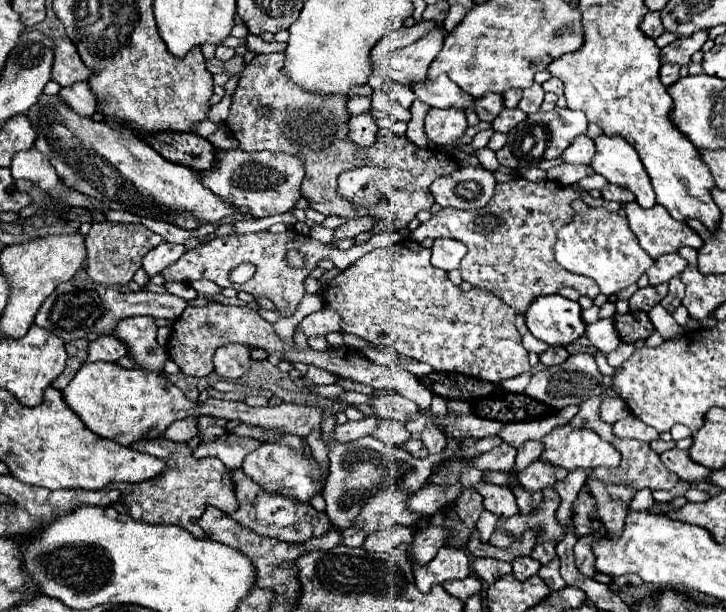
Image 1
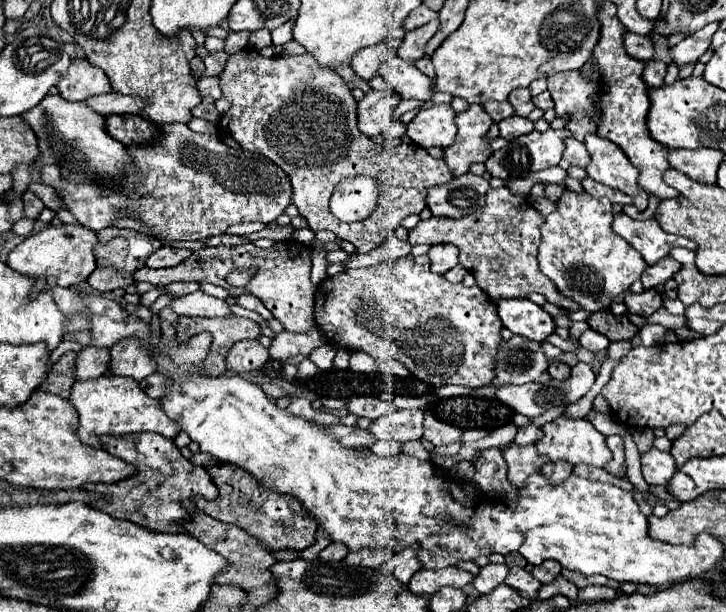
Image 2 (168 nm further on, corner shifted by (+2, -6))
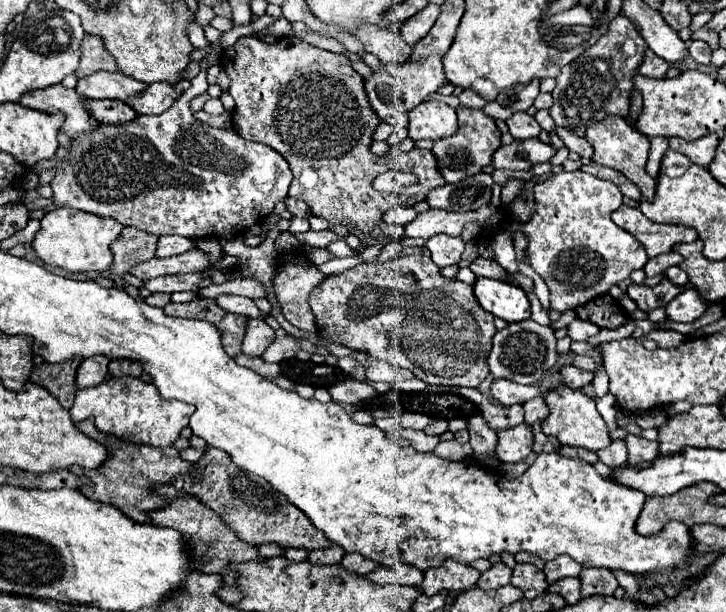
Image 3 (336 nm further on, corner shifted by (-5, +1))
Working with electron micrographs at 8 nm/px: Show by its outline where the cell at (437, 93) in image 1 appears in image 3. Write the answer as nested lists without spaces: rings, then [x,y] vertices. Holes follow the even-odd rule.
[[[363,24],[355,36],[361,40],[365,50],[375,54],[383,64],[405,62],[411,54],[411,46],[405,44],[399,34],[377,24]]]

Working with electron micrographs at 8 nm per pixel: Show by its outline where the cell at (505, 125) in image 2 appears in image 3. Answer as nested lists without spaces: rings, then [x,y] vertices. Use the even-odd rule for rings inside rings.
[[[515,112],[507,122],[509,134],[515,140],[525,140],[525,138],[537,138],[541,132],[541,126],[537,124],[537,120],[525,112]]]

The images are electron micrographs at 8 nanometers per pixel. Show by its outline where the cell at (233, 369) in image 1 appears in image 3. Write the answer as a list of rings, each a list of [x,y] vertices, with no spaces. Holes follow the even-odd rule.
[[[249,318],[241,352],[247,356],[261,356],[273,340],[275,340],[275,330],[263,318]]]

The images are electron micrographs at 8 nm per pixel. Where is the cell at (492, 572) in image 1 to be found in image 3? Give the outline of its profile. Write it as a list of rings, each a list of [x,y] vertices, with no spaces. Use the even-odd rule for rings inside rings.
[[[499,562],[481,574],[477,586],[483,590],[495,590],[495,588],[505,586],[509,580],[511,580],[511,568],[507,568],[503,562]]]

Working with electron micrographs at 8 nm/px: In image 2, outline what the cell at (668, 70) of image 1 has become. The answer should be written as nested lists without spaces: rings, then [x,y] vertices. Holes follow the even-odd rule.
[[[656,59],[646,61],[646,69],[644,69],[644,75],[642,75],[646,85],[648,87],[662,87],[666,69],[668,69],[668,65],[664,61],[656,61]]]

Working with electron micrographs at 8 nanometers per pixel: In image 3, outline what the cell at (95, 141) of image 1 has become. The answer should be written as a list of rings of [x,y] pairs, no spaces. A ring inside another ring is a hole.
[[[55,84],[51,88],[41,88],[35,92],[27,92],[19,98],[19,104],[35,108],[35,110],[43,110],[47,114],[61,112],[65,116],[63,130],[67,132],[67,136],[71,140],[81,136],[83,132],[95,130],[95,122],[91,120],[91,116],[83,108],[85,98],[79,96],[75,90],[65,88],[63,84]]]

